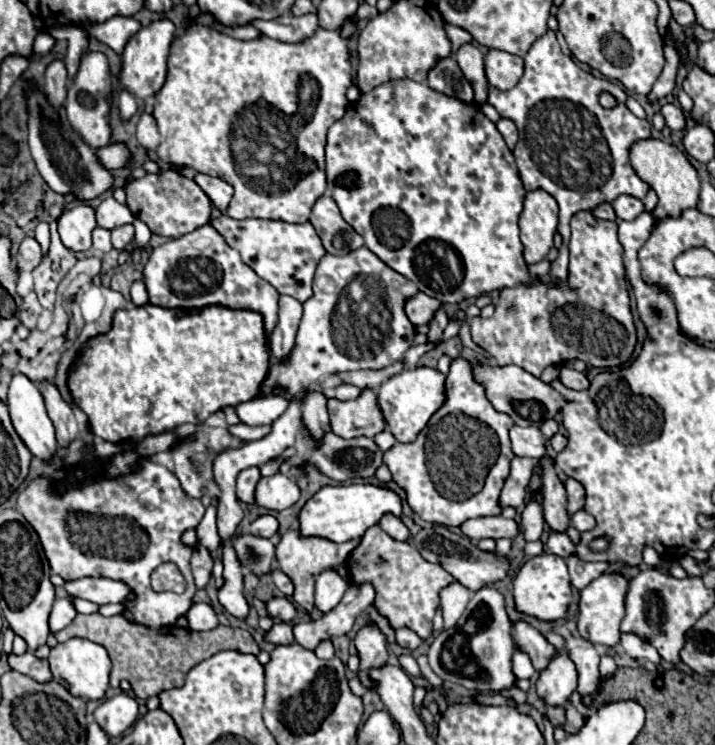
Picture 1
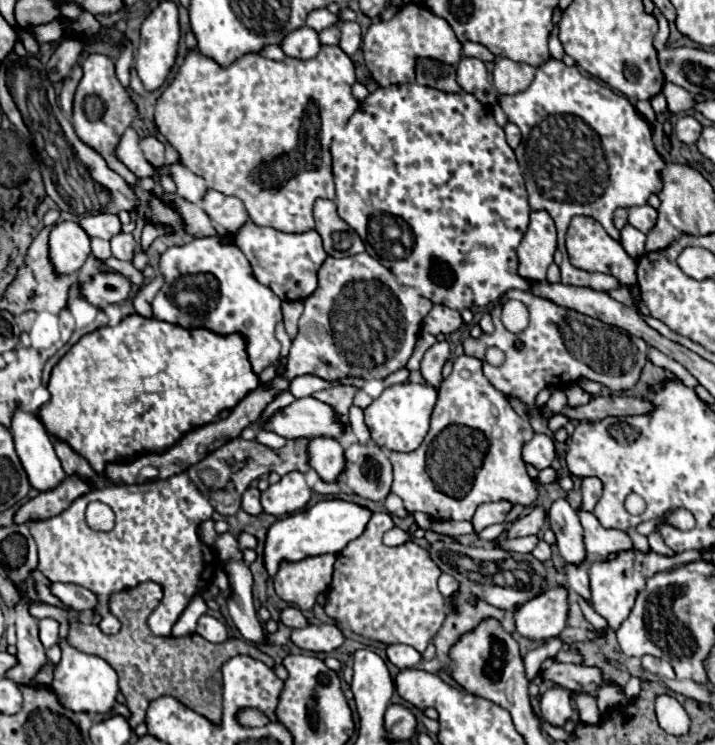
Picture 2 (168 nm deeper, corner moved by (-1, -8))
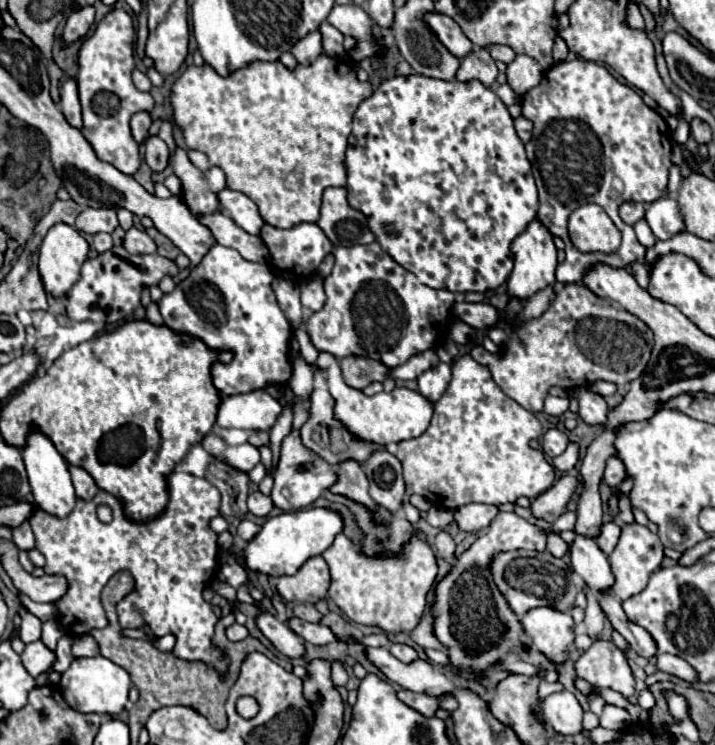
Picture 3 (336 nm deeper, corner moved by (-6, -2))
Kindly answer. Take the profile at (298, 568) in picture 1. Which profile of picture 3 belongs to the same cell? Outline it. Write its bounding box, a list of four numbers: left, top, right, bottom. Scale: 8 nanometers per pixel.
[277,555,329,603]

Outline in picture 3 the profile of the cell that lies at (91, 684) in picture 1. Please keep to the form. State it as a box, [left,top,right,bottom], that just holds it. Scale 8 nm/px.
[59,655,131,715]

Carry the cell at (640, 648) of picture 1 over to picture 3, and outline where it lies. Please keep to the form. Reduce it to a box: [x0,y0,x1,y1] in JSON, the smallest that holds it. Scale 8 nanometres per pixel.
[657,653,697,683]

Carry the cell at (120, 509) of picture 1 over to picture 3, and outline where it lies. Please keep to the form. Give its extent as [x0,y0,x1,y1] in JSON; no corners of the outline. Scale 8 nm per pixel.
[27,469,229,677]

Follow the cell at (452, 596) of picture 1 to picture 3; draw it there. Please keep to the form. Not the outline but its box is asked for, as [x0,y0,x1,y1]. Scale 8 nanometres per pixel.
[435,531,455,565]

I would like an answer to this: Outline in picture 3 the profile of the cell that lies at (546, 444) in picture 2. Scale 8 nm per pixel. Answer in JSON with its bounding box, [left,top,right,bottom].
[541,427,569,459]

